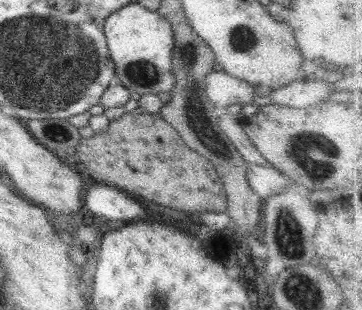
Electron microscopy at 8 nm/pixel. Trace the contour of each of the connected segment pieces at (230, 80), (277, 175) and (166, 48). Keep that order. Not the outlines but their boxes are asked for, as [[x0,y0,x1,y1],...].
[[204,69,271,111],[246,163,291,199],[103,2,174,95]]

